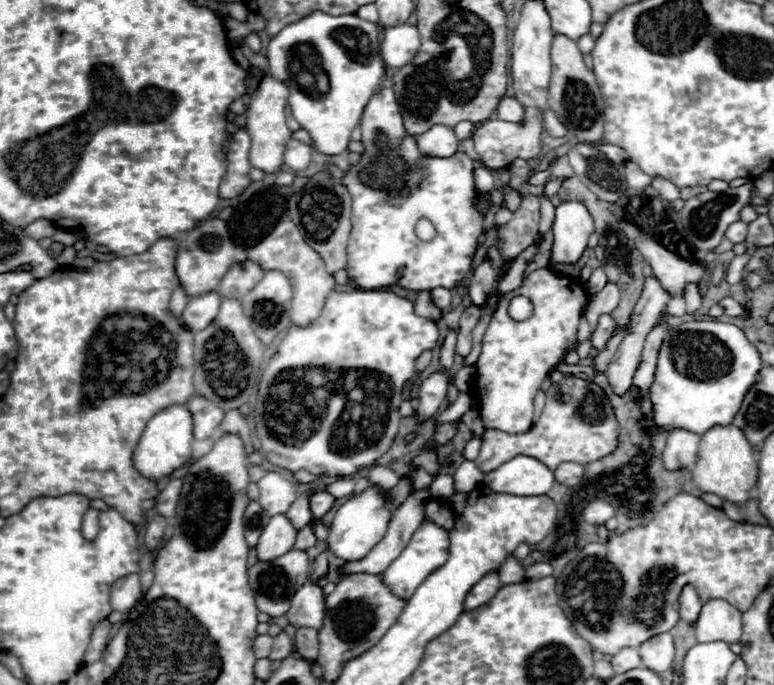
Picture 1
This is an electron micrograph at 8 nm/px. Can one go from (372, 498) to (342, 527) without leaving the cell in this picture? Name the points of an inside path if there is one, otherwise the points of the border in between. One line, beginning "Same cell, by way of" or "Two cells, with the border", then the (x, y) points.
Same cell, by way of (356, 514)

